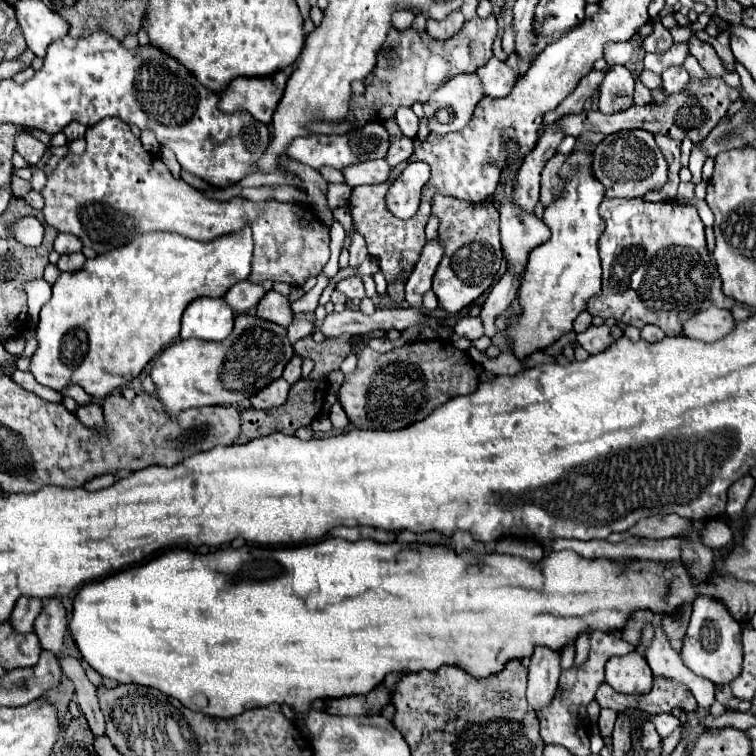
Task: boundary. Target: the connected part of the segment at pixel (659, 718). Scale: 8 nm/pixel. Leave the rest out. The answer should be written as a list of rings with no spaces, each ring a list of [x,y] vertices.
[[[652,714],[652,716],[648,716],[648,720],[656,726],[656,732],[658,732],[662,738],[668,736],[676,726],[680,726],[680,720],[674,718],[672,714]]]

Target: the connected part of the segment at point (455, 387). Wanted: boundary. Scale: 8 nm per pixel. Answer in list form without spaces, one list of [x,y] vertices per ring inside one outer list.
[[[426,340],[406,344],[380,354],[364,346],[358,352],[358,366],[346,376],[338,402],[356,428],[400,430],[424,420],[434,408],[448,400],[472,394],[478,388],[478,374],[468,352],[454,348],[448,340]]]

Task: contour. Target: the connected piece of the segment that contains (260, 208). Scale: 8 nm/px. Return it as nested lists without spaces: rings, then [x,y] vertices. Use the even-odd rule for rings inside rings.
[[[118,118],[100,120],[96,126],[88,128],[86,152],[80,156],[68,154],[66,158],[62,158],[58,168],[48,174],[48,182],[42,190],[42,196],[46,200],[46,206],[42,210],[46,224],[56,228],[58,232],[78,236],[84,246],[96,250],[98,254],[128,244],[136,234],[178,232],[186,238],[208,242],[224,234],[240,232],[248,224],[254,230],[254,258],[248,280],[254,284],[272,280],[286,282],[290,286],[302,286],[310,276],[318,276],[330,258],[330,230],[318,218],[314,218],[314,210],[310,206],[276,200],[266,200],[258,204],[240,196],[228,202],[210,200],[184,180],[174,178],[168,166],[160,160],[160,156],[144,150],[142,142],[138,140],[138,136],[132,134],[130,126]]]

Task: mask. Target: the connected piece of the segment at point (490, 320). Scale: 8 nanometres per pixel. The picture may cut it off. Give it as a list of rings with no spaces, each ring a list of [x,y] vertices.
[[[506,270],[502,274],[502,278],[498,280],[498,284],[490,290],[490,294],[484,302],[484,308],[482,308],[482,322],[484,322],[488,338],[492,338],[496,334],[496,326],[494,326],[496,316],[500,312],[504,312],[510,306],[510,302],[516,298],[518,284],[520,284],[520,276]]]

